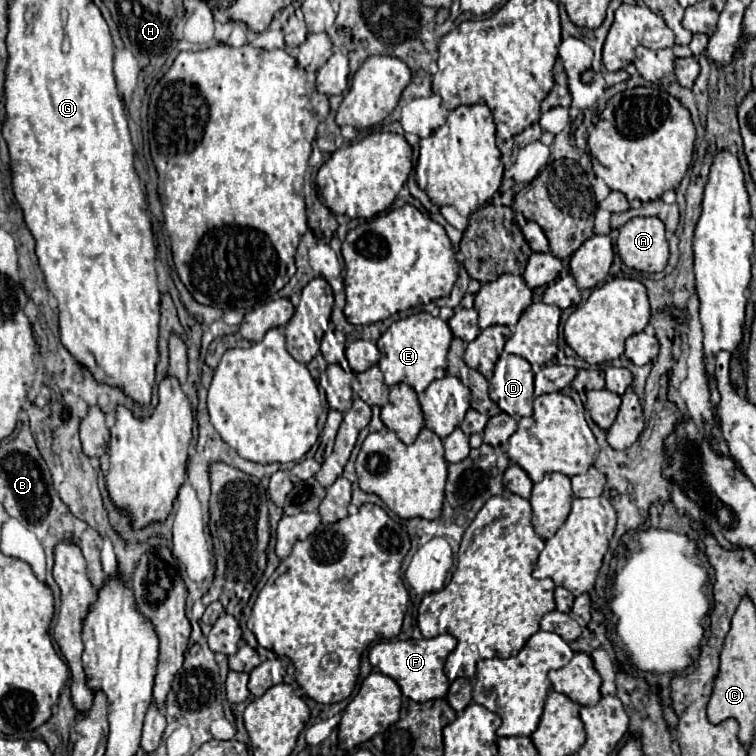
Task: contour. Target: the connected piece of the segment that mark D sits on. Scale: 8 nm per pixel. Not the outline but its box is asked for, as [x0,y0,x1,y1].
[490,354,534,416]

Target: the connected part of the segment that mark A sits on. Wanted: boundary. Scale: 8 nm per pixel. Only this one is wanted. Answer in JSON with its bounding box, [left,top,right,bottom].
[620,218,668,272]

